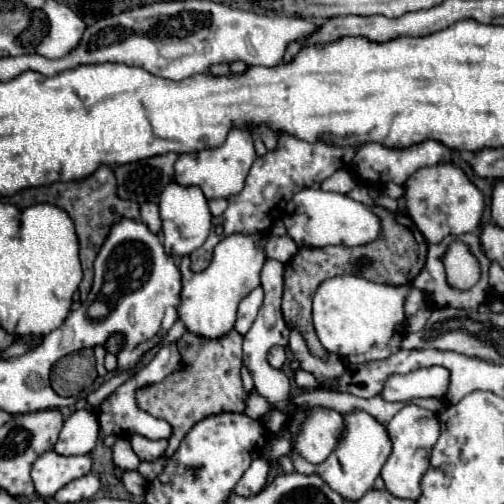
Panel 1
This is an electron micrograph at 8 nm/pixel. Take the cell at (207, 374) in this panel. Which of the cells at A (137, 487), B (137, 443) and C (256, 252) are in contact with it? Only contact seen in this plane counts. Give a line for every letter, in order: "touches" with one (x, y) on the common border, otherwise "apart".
A: touches (142, 476)
B: touches (160, 455)
C: touches (209, 338)

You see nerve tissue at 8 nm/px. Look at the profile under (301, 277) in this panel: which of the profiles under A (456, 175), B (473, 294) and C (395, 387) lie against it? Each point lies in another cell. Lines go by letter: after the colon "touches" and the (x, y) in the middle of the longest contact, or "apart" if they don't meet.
A: touches (417, 228)
B: touches (426, 254)
C: apart

